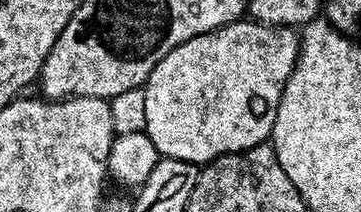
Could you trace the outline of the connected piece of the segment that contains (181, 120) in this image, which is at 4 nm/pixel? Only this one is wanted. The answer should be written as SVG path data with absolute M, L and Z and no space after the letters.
M241 19L232 21L220 29L215 29L212 33L203 33L170 51L150 71L148 80L144 82L144 102L146 103L146 127L144 132L154 143L154 147L159 151L161 158L173 157L179 161L191 161L197 167L203 167L216 157L224 153L241 153L243 149L249 149L255 145L265 144L272 136L274 119L276 118L276 108L282 99L284 85L290 79L290 75L296 66L296 57L300 53L300 38L295 28L287 25L262 25L259 21L251 19Z

